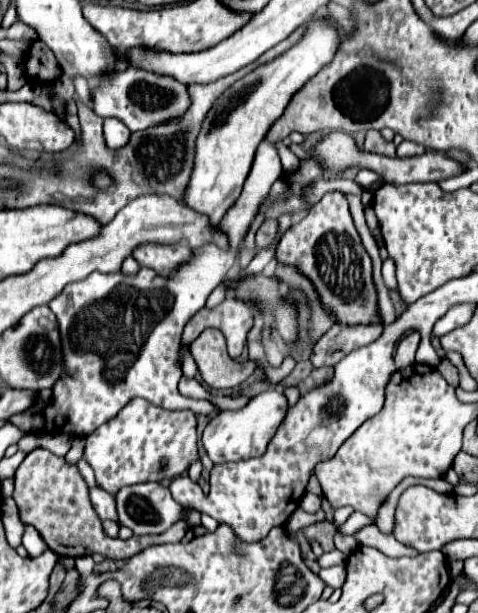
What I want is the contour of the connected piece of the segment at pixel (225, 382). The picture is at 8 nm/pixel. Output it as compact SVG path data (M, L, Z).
M205 329L191 345L191 353L203 375L203 381L215 389L235 389L257 367L255 361L237 363L229 357L225 335L217 329Z

